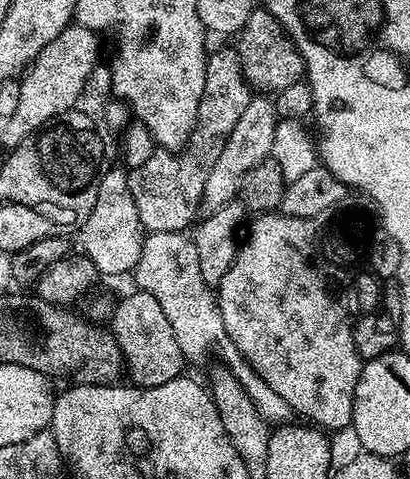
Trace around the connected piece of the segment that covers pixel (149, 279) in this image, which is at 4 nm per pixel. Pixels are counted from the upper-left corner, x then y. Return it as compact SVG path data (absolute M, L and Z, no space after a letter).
M176 230L147 233L142 244L142 255L132 271L133 278L133 285L137 289L160 300L160 308L164 308L164 316L168 316L172 332L176 332L176 344L180 344L180 352L186 357L187 363L202 362L209 354L215 354L222 361L219 363L234 374L267 423L282 424L289 419L286 417L291 417L289 404L272 392L272 388L268 388L263 378L246 363L236 344L232 344L220 316L215 287L207 284L204 276L200 276L200 256L196 256L193 237Z

